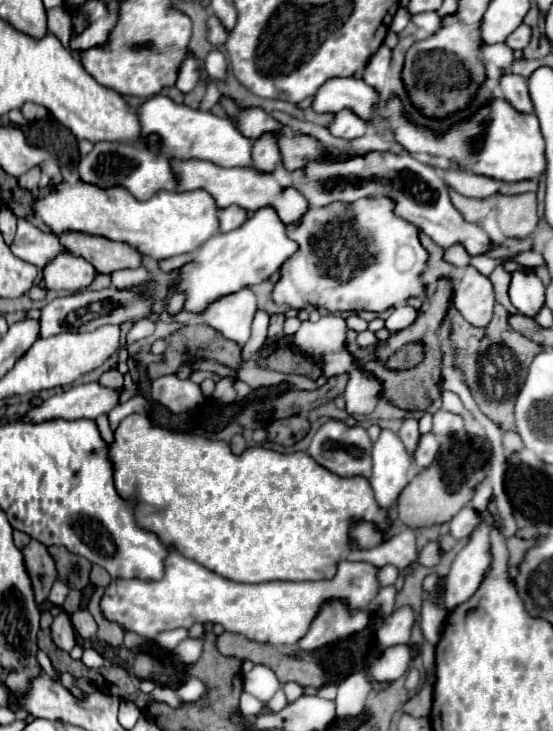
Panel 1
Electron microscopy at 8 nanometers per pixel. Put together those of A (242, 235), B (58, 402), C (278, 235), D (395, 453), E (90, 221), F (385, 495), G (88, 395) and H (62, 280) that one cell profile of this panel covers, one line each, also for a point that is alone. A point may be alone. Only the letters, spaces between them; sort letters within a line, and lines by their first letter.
A C
B G
D F
E
H

